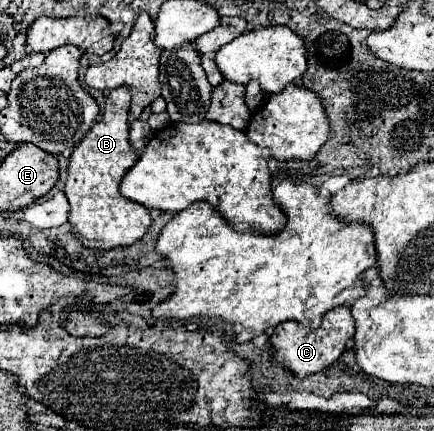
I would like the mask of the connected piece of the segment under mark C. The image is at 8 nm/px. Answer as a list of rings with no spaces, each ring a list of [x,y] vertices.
[[[336,307],[324,315],[322,325],[318,329],[308,329],[308,327],[302,327],[300,323],[292,323],[292,321],[278,325],[274,335],[270,337],[270,343],[276,349],[276,357],[274,357],[276,363],[284,365],[298,377],[306,377],[310,373],[318,373],[318,371],[326,369],[328,365],[332,365],[342,355],[348,339],[352,339],[352,337],[354,337],[354,317],[352,317],[350,309]]]

